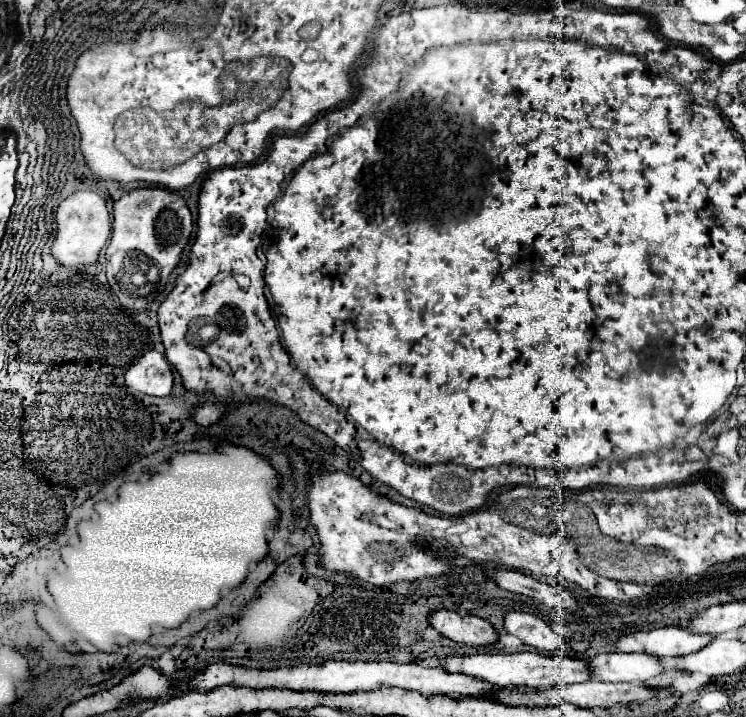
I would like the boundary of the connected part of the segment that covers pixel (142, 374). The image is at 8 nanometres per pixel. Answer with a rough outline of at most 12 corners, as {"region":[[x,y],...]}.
{"region":[[149,350],[125,372],[125,384],[149,396],[169,396],[173,372]]}

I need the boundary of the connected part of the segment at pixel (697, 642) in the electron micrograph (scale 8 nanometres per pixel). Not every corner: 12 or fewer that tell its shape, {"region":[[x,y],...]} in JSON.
{"region":[[665,626],[621,636],[619,652],[691,654],[711,636]]}

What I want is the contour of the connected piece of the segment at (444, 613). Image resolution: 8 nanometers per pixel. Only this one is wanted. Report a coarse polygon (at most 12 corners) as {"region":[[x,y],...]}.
{"region":[[435,610],[427,620],[453,642],[497,640],[493,626],[471,614]]}

